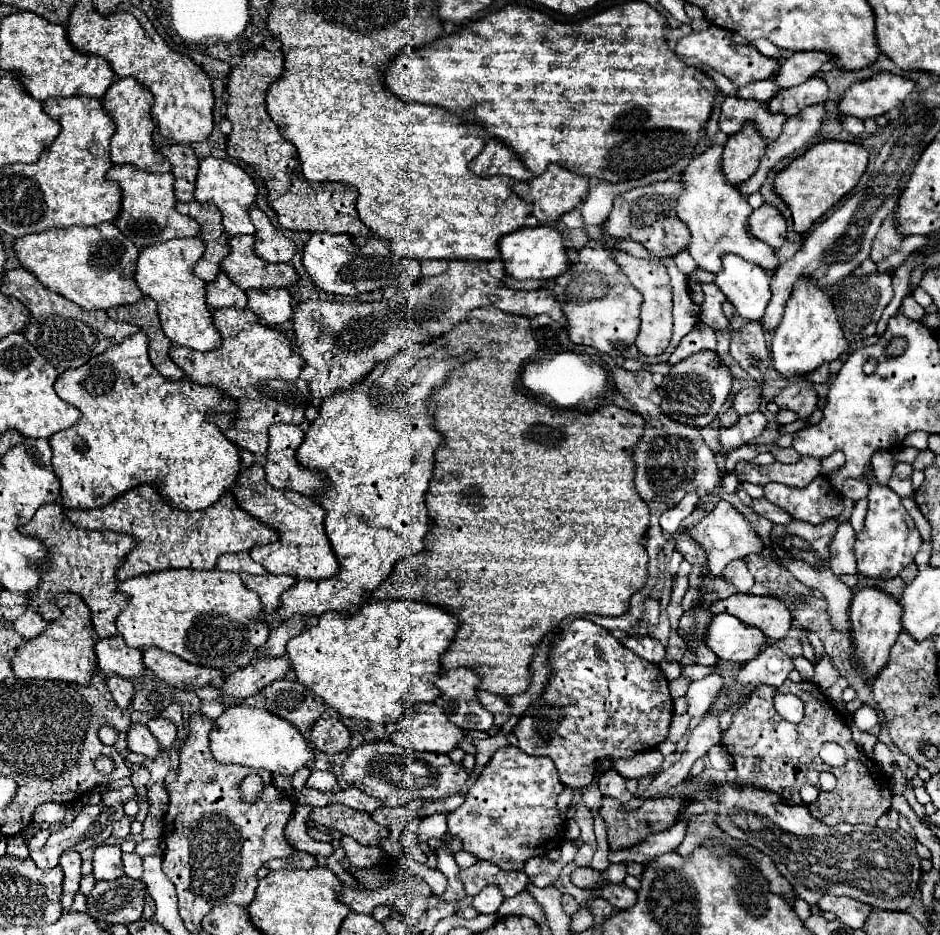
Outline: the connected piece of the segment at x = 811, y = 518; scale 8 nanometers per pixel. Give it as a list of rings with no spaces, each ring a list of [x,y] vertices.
[[[817,476],[805,488],[765,486],[765,498],[785,508],[793,518],[811,524],[819,524],[823,518],[837,518],[843,510],[839,496],[833,492],[833,486],[825,476]]]

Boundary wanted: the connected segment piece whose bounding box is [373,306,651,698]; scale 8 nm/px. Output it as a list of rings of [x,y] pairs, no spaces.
[[[483,306],[475,308],[469,312],[469,316],[451,332],[439,336],[431,346],[445,346],[449,354],[465,354],[473,352],[475,360],[467,362],[465,366],[453,370],[453,374],[447,378],[445,386],[437,388],[433,392],[431,400],[431,412],[437,420],[437,430],[445,436],[445,444],[437,450],[435,458],[435,470],[433,470],[433,480],[427,490],[429,498],[429,518],[433,520],[433,528],[425,534],[423,540],[423,552],[417,552],[415,556],[403,558],[393,566],[393,572],[387,576],[387,580],[373,592],[377,600],[397,600],[397,598],[407,598],[407,600],[417,600],[417,602],[427,602],[435,606],[443,606],[449,612],[453,612],[461,620],[461,628],[455,634],[453,644],[447,648],[443,654],[443,668],[461,668],[469,666],[473,668],[481,678],[481,690],[487,690],[491,694],[499,694],[503,698],[523,694],[527,692],[531,684],[531,668],[529,662],[535,656],[535,648],[539,642],[557,626],[563,618],[567,616],[577,616],[577,614],[599,614],[599,616],[623,616],[629,610],[629,600],[635,592],[643,590],[647,584],[647,550],[641,544],[641,538],[645,536],[649,528],[649,516],[651,510],[645,504],[645,500],[639,496],[635,488],[635,462],[633,462],[633,448],[643,436],[645,430],[645,420],[631,410],[623,410],[615,404],[603,406],[595,410],[593,414],[583,414],[579,410],[571,408],[551,408],[545,404],[539,404],[535,400],[529,400],[527,394],[515,390],[515,378],[521,376],[525,362],[529,362],[537,352],[539,352],[539,340],[533,334],[531,328],[531,318],[527,316],[517,316],[517,314],[507,314],[497,310],[495,306]]]

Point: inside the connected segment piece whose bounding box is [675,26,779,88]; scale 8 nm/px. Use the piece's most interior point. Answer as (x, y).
(742, 63)

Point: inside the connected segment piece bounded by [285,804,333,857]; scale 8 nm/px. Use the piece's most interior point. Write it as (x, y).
(296, 831)

